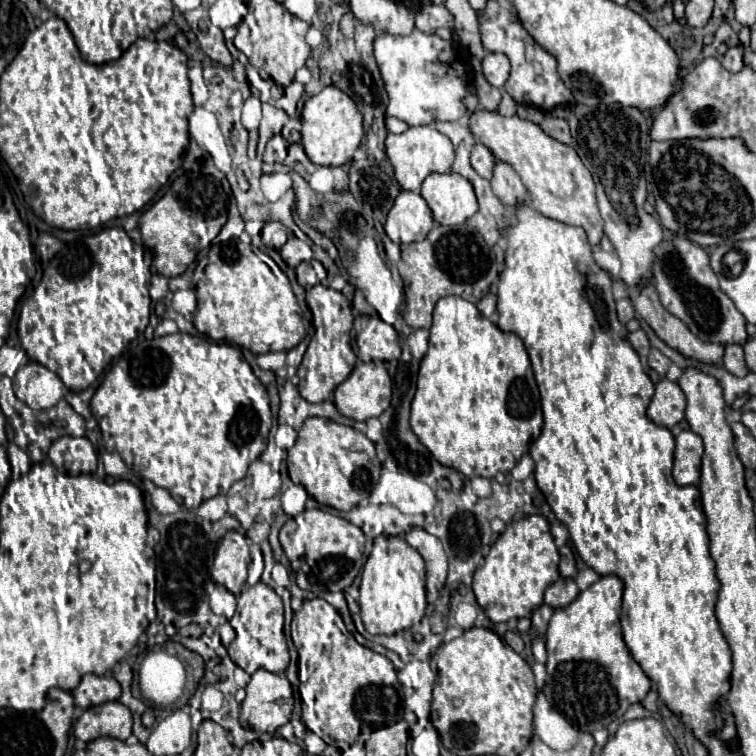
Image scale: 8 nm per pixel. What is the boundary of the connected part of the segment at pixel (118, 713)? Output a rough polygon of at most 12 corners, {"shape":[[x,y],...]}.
{"shape":[[105,702],[77,718],[73,734],[127,740],[133,718],[127,706]]}

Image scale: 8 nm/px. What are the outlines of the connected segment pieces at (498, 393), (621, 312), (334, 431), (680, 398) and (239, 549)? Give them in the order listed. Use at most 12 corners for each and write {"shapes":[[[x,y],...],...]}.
{"shapes":[[[461,296],[435,304],[411,430],[465,478],[541,434],[529,354]],[[627,298],[617,302],[621,324],[635,318],[635,310]],[[305,420],[287,450],[292,482],[351,510],[381,472],[363,432]],[[661,380],[647,416],[665,428],[683,420],[685,394]],[[227,532],[211,576],[237,596],[251,558],[245,536]]]}

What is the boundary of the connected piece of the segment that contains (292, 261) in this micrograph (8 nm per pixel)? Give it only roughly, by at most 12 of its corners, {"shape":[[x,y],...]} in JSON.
{"shape":[[289,234],[281,258],[295,268],[311,260],[313,252],[295,234]]}

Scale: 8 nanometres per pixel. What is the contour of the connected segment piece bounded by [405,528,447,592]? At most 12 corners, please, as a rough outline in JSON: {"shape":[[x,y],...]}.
{"shape":[[413,528],[405,534],[427,566],[427,590],[447,580],[447,556],[441,542]]}

